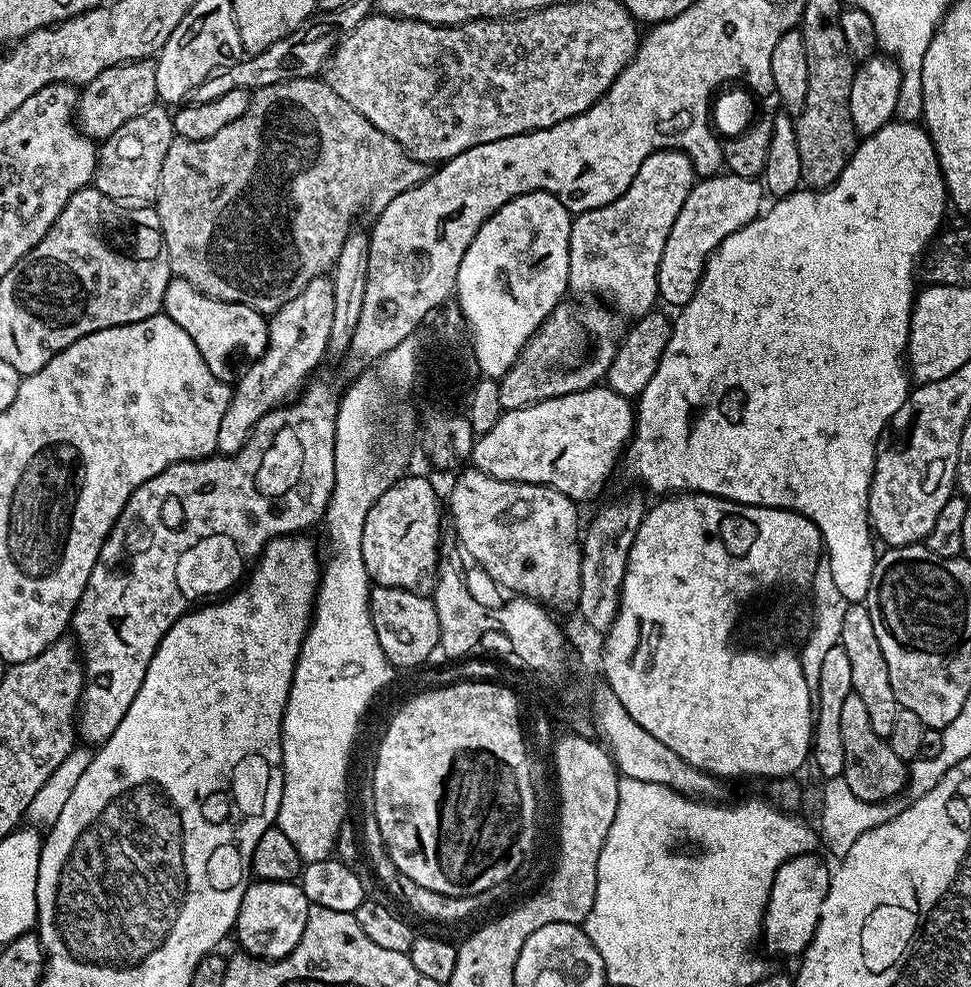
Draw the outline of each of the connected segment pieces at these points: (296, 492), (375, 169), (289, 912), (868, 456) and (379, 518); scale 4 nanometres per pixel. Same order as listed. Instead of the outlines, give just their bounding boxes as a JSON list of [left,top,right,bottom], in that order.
[[70,379,340,746],[154,78,430,314],[234,880,310,960],[622,122,950,604],[362,474,442,592]]

